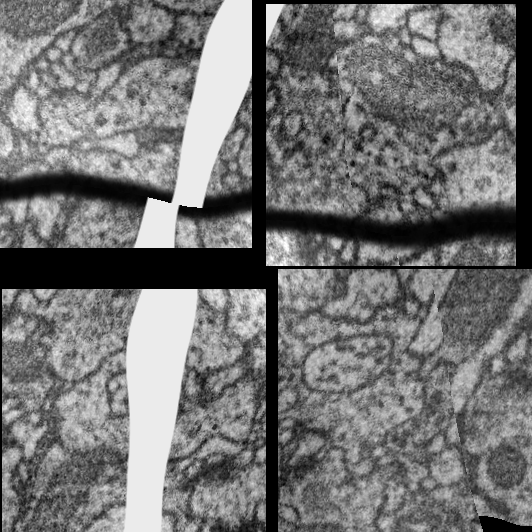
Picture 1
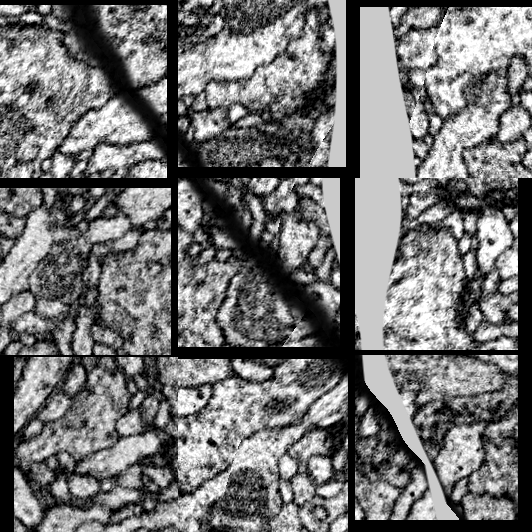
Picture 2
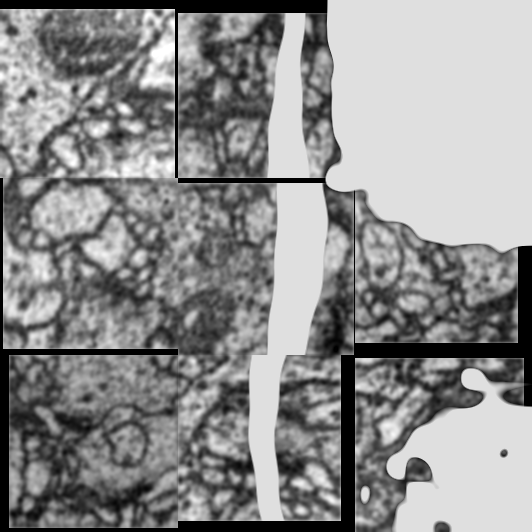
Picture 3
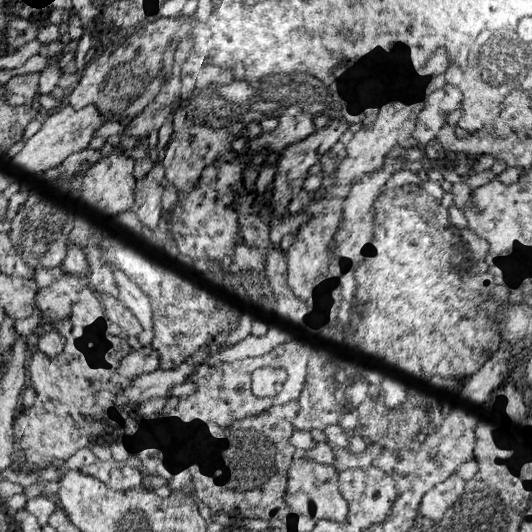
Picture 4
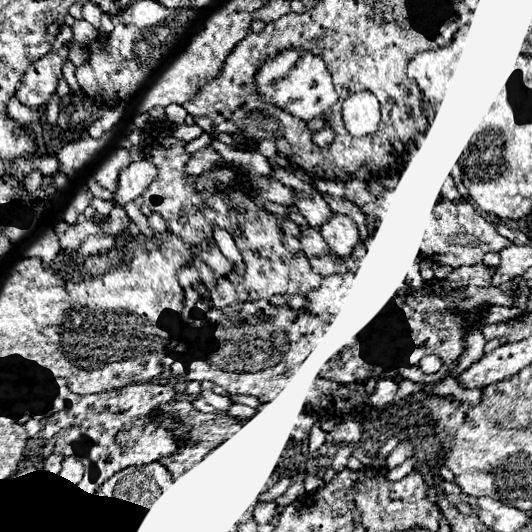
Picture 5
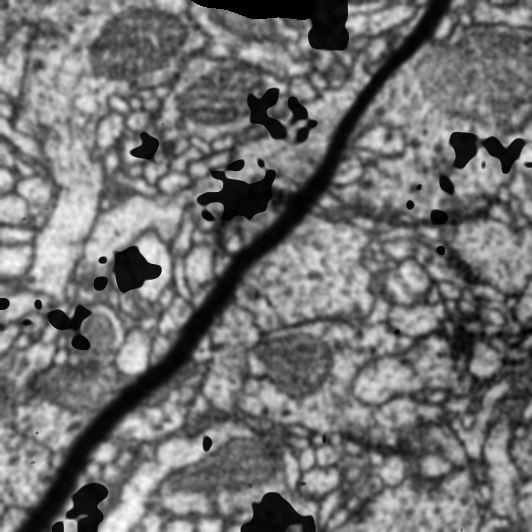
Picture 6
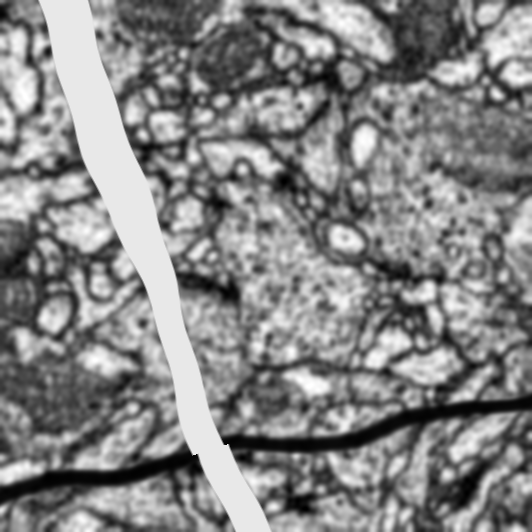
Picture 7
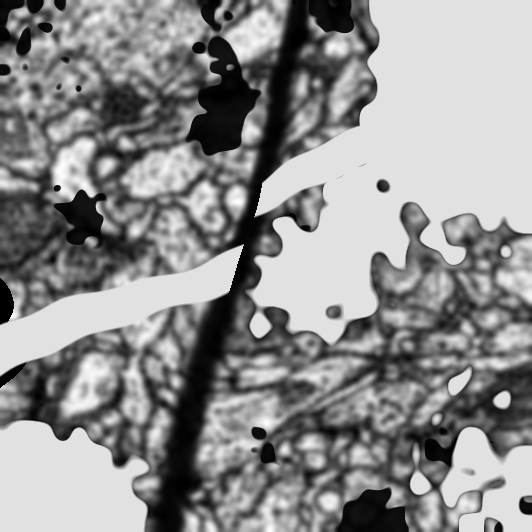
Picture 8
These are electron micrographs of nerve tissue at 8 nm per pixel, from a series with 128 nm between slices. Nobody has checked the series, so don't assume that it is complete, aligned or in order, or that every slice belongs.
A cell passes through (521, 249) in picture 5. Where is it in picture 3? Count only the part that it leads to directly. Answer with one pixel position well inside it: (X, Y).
(392, 430)

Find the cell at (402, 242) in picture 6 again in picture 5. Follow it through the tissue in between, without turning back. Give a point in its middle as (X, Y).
(311, 206)

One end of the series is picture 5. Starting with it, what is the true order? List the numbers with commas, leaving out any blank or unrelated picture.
5, 6, 7, 1, 3, 8, 2, 4

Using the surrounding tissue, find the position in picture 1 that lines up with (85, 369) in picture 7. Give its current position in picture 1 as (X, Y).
(48, 333)

